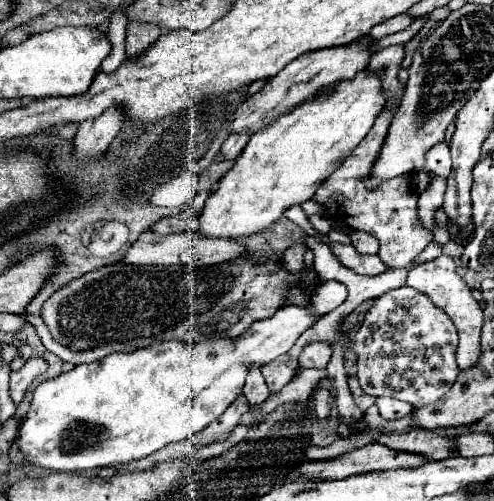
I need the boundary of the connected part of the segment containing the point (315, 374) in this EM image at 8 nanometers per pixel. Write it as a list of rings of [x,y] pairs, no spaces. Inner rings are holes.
[[[304,369],[300,375],[294,377],[278,393],[270,395],[262,405],[262,415],[274,411],[277,405],[292,401],[306,401],[313,387],[327,378],[326,369]]]

